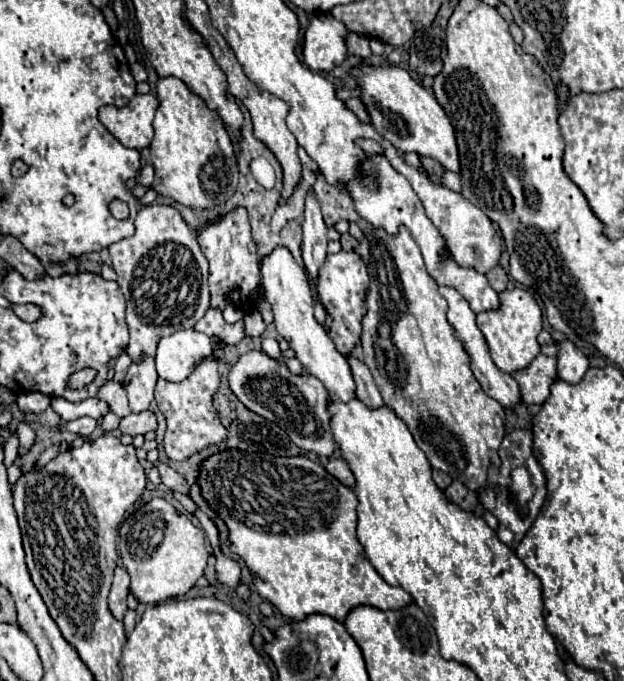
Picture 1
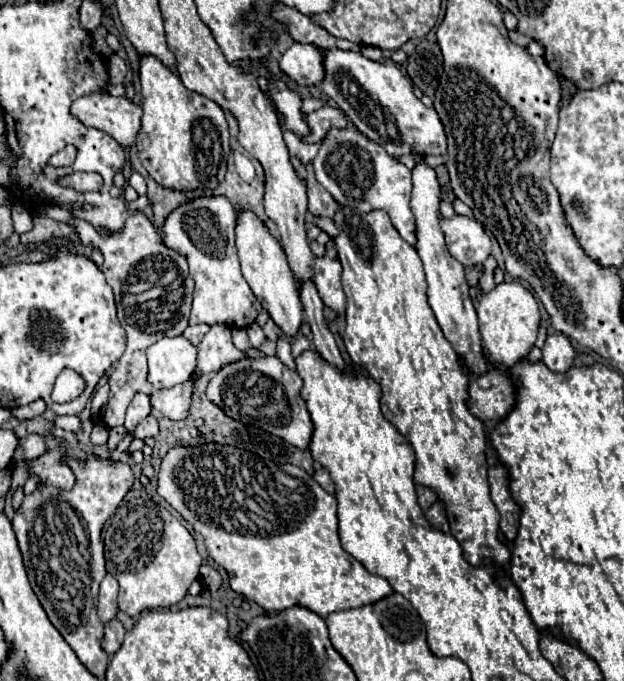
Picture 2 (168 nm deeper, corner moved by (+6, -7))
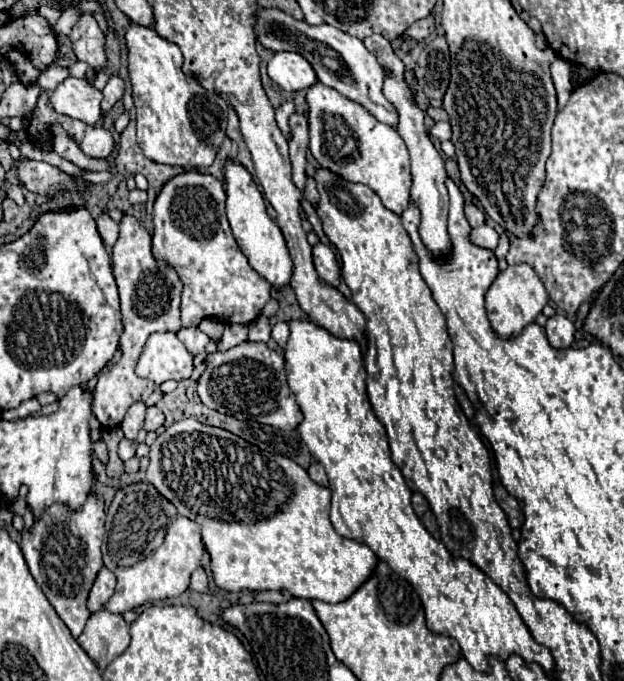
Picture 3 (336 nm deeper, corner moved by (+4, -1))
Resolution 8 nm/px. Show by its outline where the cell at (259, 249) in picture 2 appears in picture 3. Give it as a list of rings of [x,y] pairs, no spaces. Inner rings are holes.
[[[233,162],[225,164],[225,192],[227,192],[227,218],[229,218],[233,236],[241,246],[243,254],[247,256],[251,268],[261,278],[265,278],[275,290],[283,290],[285,286],[289,286],[291,274],[293,274],[291,254],[287,250],[283,232],[265,212],[265,200],[257,184],[241,164],[233,164]]]

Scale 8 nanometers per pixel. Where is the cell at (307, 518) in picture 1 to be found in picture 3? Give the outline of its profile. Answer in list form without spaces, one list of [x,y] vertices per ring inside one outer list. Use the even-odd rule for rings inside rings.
[[[195,418],[179,420],[169,426],[151,446],[151,464],[147,480],[175,504],[179,514],[201,526],[203,544],[211,554],[211,570],[215,584],[229,592],[261,592],[277,590],[293,598],[343,602],[347,600],[375,570],[377,556],[369,546],[341,538],[329,520],[331,490],[315,484],[307,470],[285,456],[269,454],[243,438],[213,426],[205,426]]]

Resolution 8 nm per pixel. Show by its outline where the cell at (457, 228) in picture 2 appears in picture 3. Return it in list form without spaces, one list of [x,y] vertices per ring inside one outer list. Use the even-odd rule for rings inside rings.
[[[483,224],[479,228],[473,228],[471,234],[469,234],[469,238],[471,238],[471,242],[475,246],[481,246],[481,248],[495,248],[497,242],[499,242],[499,234],[489,224]]]

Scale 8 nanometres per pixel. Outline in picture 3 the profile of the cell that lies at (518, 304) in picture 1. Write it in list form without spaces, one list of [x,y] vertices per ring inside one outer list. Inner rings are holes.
[[[529,264],[509,266],[493,280],[485,296],[485,308],[487,308],[487,318],[491,322],[491,328],[503,340],[517,338],[527,324],[535,322],[535,318],[541,314],[545,304],[547,304],[545,286]]]

